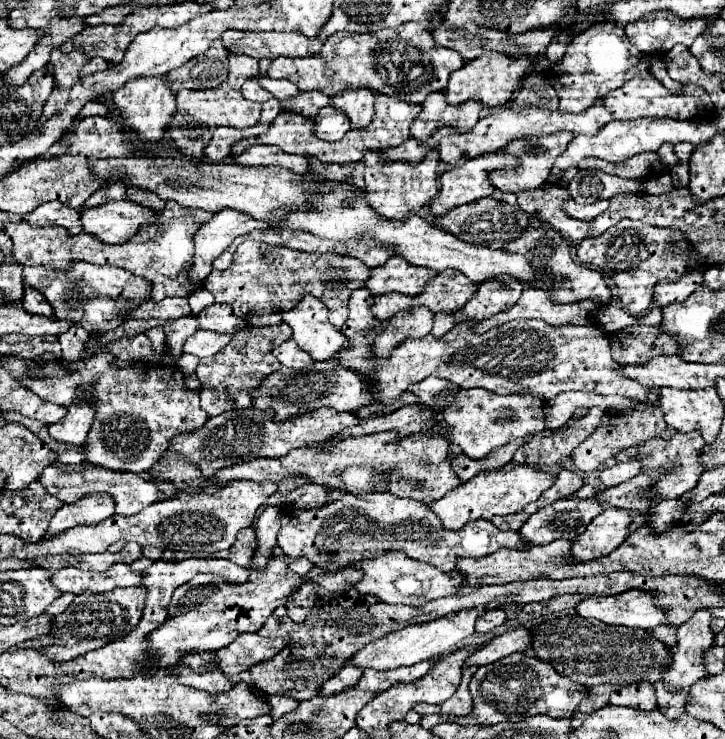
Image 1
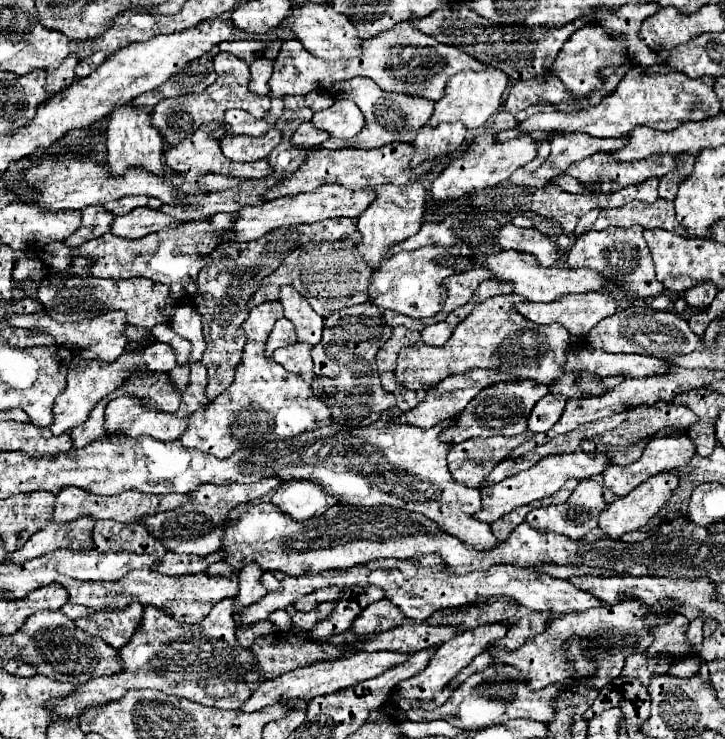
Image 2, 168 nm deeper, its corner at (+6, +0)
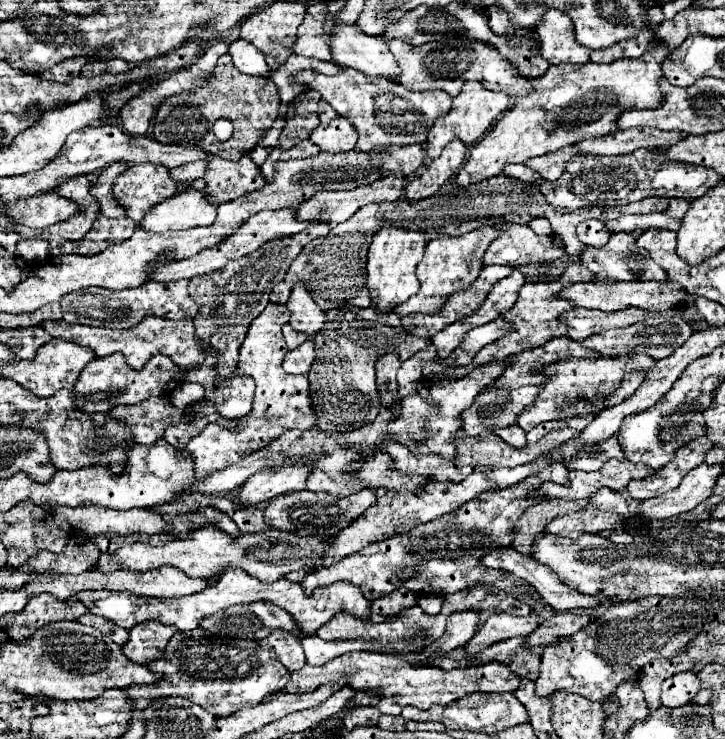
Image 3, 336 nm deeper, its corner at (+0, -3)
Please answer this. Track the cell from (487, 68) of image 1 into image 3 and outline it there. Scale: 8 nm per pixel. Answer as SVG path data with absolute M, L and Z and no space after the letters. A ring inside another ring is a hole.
M466 81L460 95L452 99L452 109L444 115L438 117L436 123L432 125L430 133L428 133L428 157L436 159L440 157L442 149L456 137L460 137L466 145L476 143L480 137L484 137L484 133L490 131L490 127L496 123L496 119L508 111L510 105L510 97L506 93L496 93L496 91L488 91L484 89L484 85L480 85L478 81Z

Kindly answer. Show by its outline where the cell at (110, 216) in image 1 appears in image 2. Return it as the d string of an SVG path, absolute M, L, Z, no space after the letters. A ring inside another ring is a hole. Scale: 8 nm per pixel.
M138 206L132 212L128 212L126 216L118 216L114 220L114 226L110 232L120 238L138 240L138 238L144 238L144 236L158 232L162 228L168 228L168 226L174 228L180 224L184 224L184 222L176 220L160 210L152 210L150 206Z

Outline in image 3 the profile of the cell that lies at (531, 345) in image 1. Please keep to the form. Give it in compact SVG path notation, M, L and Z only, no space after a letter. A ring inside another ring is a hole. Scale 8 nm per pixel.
M574 263L572 267L568 267L558 281L538 281L538 283L526 283L520 293L518 293L518 301L514 303L512 309L508 309L506 313L502 313L502 319L512 325L512 331L504 337L500 337L498 341L486 345L484 349L480 349L480 353L476 353L476 357L472 359L472 365L468 365L468 369L448 369L446 365L438 363L436 359L428 365L424 365L422 369L422 379L424 381L430 381L434 375L444 375L444 377L464 377L464 373L470 373L472 369L476 369L476 365L486 365L488 361L502 361L502 359L508 359L508 357L514 357L522 351L528 351L528 349L536 349L536 347L542 347L546 341L554 337L561 337L567 335L567 325L560 325L558 323L558 317L562 315L562 311L570 309L572 305L558 299L558 293L570 285L570 283L576 283L576 281L592 281L594 279L594 273L590 273L588 269L584 269L580 263Z

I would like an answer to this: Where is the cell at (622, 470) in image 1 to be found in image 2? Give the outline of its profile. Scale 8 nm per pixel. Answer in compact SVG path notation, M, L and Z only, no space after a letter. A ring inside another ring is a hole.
M666 436L666 438L654 438L642 452L642 458L636 460L630 466L610 466L606 468L606 474L602 474L604 478L604 486L610 488L616 496L626 496L630 494L638 484L646 482L648 478L660 474L660 472L668 472L668 470L682 470L696 454L696 446L690 442L688 436Z

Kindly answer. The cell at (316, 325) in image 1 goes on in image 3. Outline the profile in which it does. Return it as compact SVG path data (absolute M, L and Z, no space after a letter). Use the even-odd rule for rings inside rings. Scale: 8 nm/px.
M296 285L292 289L286 307L292 313L290 315L290 325L296 331L304 333L306 337L312 339L324 327L326 313L314 303L314 299L310 297L310 293L308 293L308 289L304 285Z

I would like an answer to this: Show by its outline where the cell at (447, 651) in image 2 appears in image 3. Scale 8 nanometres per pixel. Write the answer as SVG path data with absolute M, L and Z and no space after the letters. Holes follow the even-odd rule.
M500 613L500 615L492 615L488 617L488 621L476 631L476 635L468 641L468 645L464 645L464 651L468 655L476 655L480 649L498 643L502 639L510 639L510 637L528 637L530 633L534 633L534 629L540 625L540 617L530 613L526 617L514 617L508 613Z

